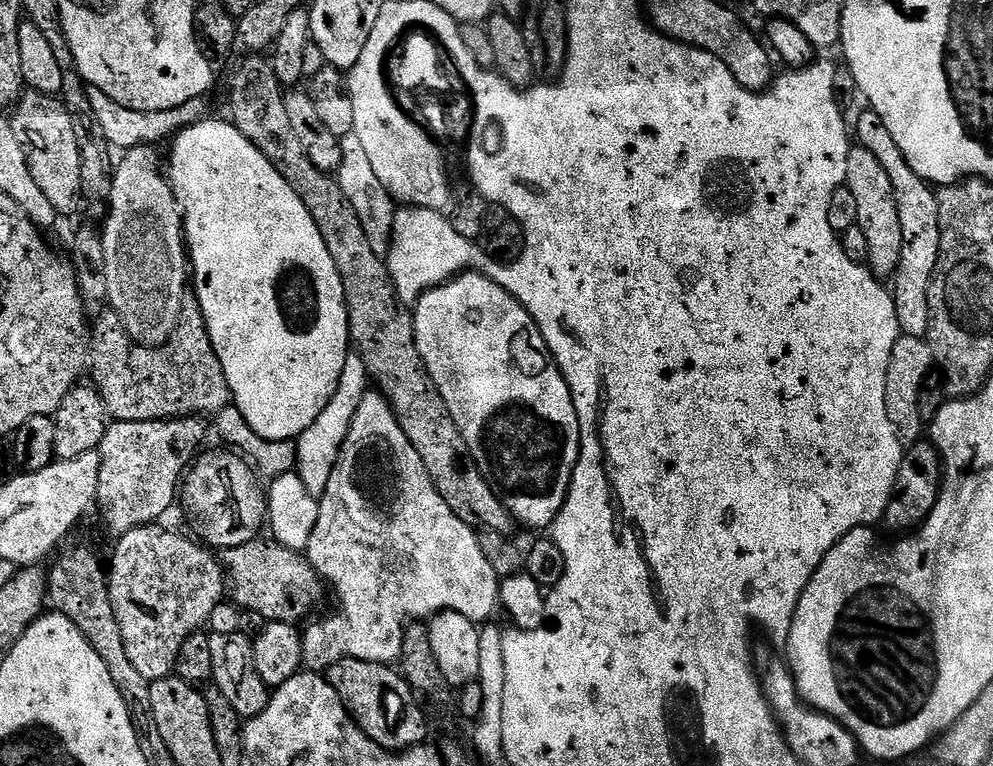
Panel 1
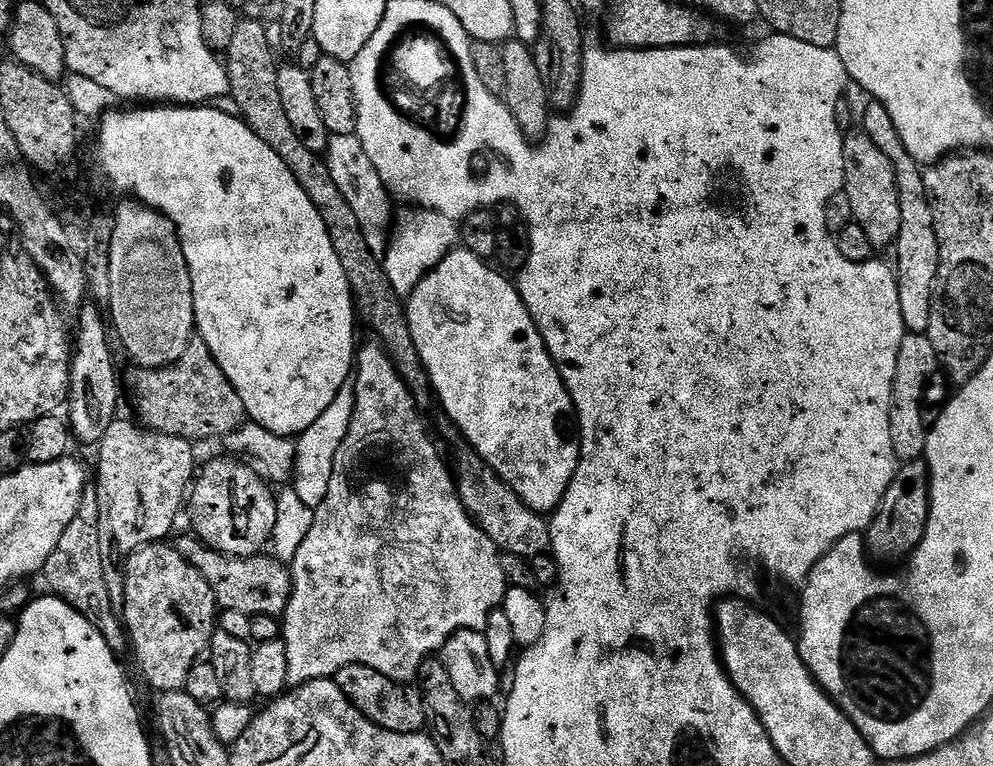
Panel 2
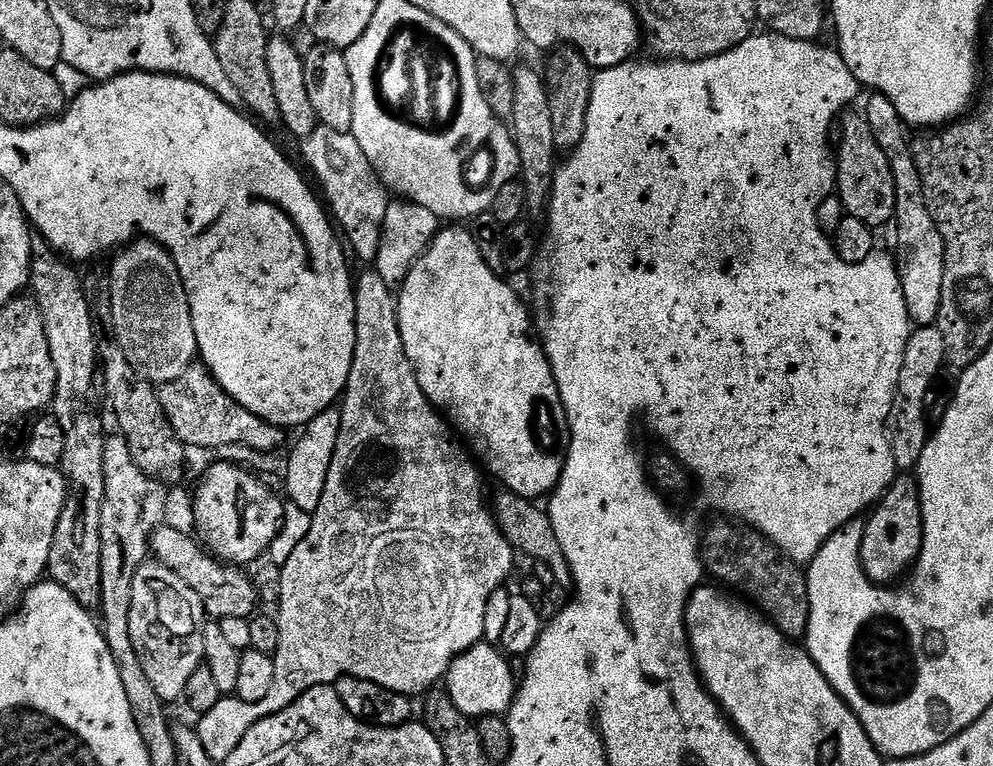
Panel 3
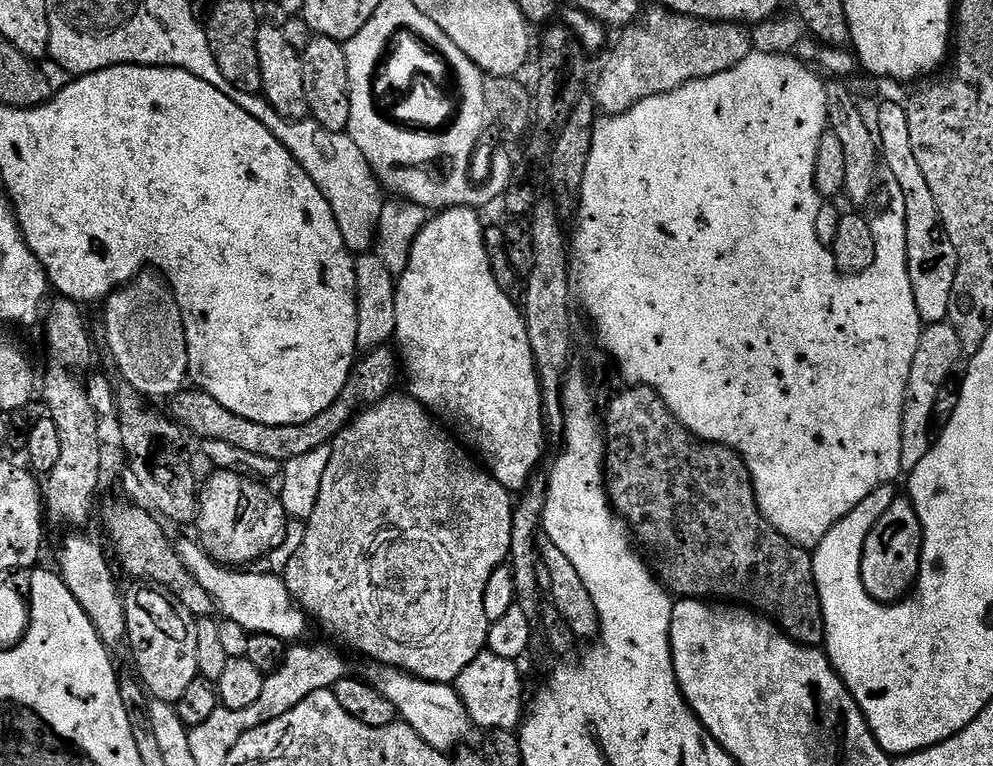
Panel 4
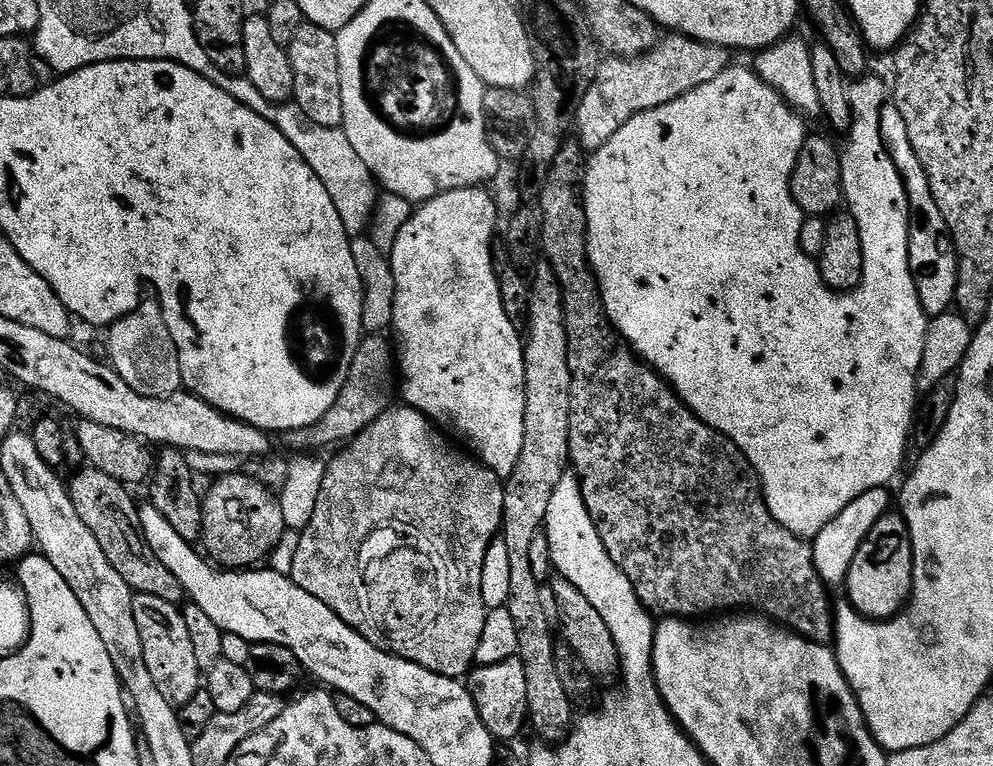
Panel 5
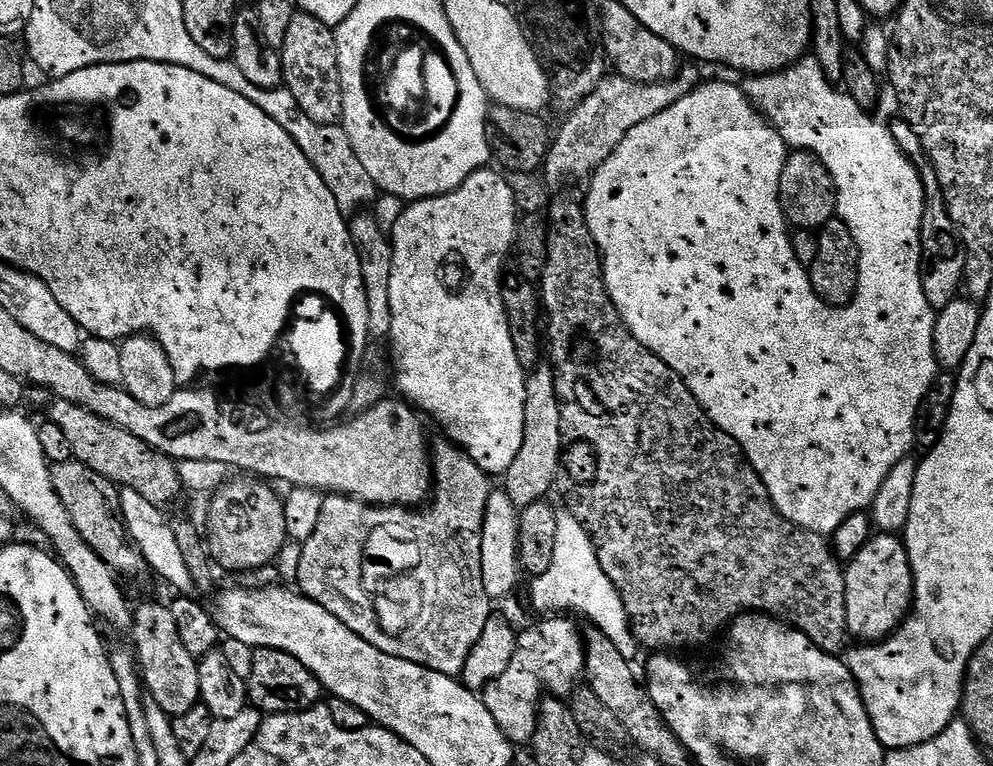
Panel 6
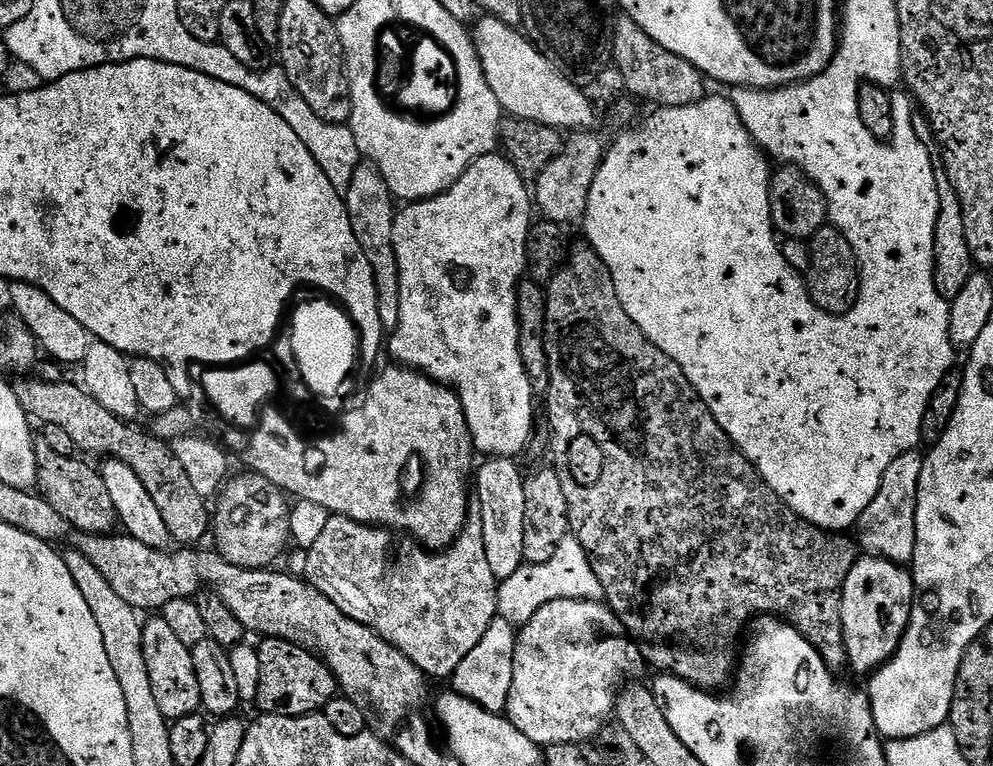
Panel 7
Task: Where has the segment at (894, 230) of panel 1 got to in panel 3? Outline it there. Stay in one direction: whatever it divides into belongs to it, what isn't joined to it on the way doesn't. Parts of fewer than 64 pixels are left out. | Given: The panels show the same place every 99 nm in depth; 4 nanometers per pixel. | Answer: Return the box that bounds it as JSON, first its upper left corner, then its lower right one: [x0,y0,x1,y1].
[835,112,896,230]

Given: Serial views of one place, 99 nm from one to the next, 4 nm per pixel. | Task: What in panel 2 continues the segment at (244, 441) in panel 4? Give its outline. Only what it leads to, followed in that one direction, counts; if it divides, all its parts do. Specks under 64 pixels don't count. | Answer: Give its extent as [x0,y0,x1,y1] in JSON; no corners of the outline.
[132,338,246,442]

